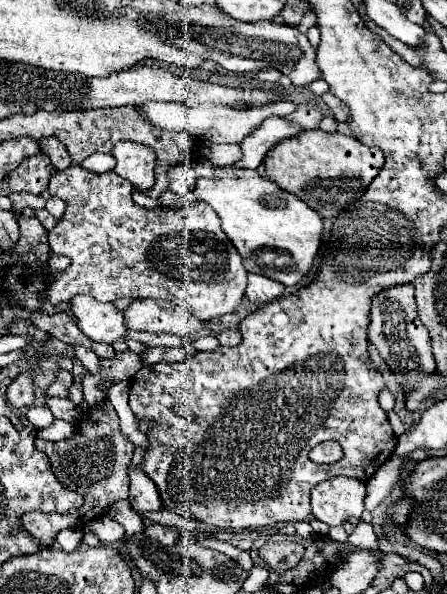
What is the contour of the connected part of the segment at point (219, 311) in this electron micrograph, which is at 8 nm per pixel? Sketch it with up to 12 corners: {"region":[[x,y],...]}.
{"region":[[114,172],[46,190],[72,258],[46,292],[162,298],[202,322],[248,272],[206,202],[146,210]]}

